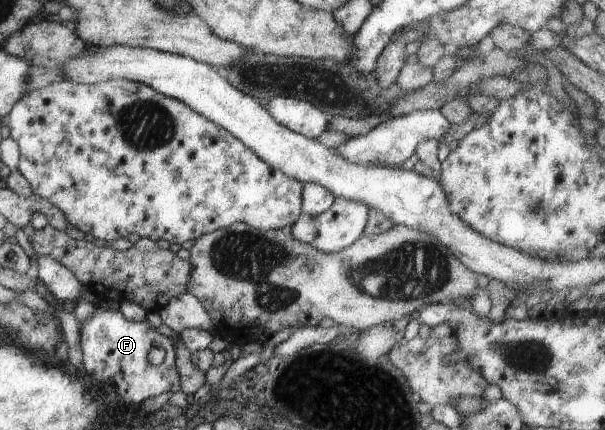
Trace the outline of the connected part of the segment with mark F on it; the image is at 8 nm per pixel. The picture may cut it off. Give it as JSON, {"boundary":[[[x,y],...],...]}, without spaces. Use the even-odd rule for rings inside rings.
{"boundary":[[[98,307],[83,322],[79,336],[79,348],[84,356],[84,370],[88,373],[88,380],[102,383],[111,381],[118,393],[118,406],[140,405],[148,398],[181,389],[173,340],[162,336],[157,327],[152,327],[146,320],[130,322],[119,310]],[[152,348],[162,348],[166,353],[164,362],[159,366],[152,366],[148,362]]]}

